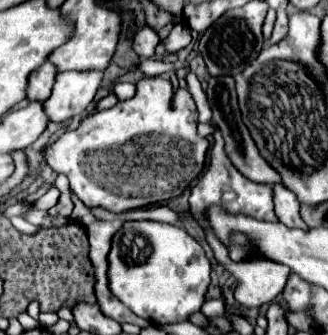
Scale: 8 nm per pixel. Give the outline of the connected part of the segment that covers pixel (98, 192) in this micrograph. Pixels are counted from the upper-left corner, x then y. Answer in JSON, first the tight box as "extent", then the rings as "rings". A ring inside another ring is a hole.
{"extent":[46,77,210,213],"rings":[[[144,77],[142,81],[138,81],[136,87],[138,93],[132,99],[120,101],[110,109],[94,113],[92,117],[84,117],[76,131],[62,133],[52,145],[46,147],[46,163],[56,173],[68,177],[70,189],[86,207],[102,207],[112,213],[124,213],[128,209],[138,209],[150,203],[174,199],[182,195],[184,189],[204,169],[206,151],[210,143],[208,139],[200,139],[196,131],[198,111],[188,89],[178,89],[174,93],[172,83],[160,77]],[[134,137],[164,137],[164,139],[176,137],[176,141],[184,141],[184,145],[188,145],[188,153],[192,153],[192,165],[184,165],[184,177],[180,177],[180,181],[176,181],[176,185],[168,189],[168,193],[132,193],[132,197],[120,197],[116,189],[108,189],[108,185],[104,185],[104,177],[96,177],[96,173],[88,173],[88,165],[84,165],[84,157],[88,157],[88,153],[104,153],[104,149],[116,149],[116,145],[132,145]]]}

